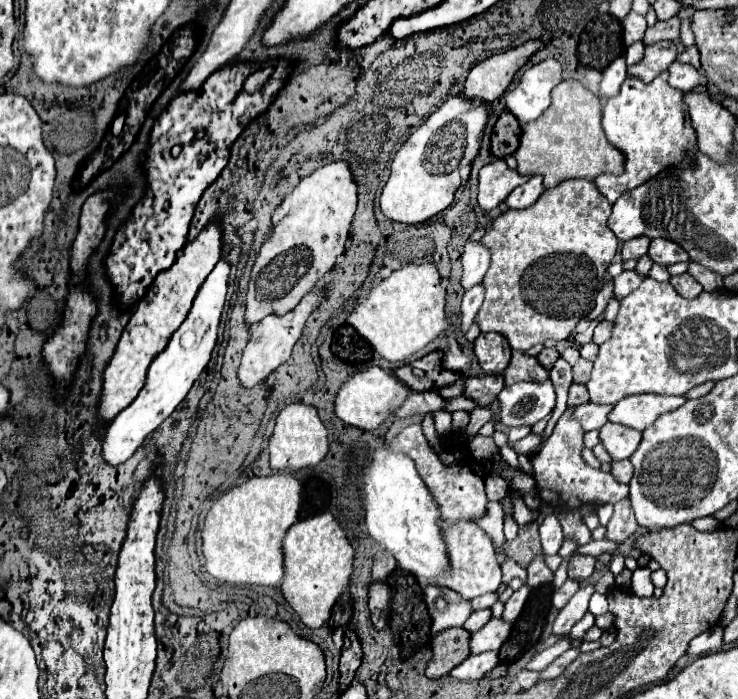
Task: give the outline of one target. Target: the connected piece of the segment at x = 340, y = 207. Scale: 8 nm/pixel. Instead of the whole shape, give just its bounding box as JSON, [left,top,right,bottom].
[246,160,358,324]

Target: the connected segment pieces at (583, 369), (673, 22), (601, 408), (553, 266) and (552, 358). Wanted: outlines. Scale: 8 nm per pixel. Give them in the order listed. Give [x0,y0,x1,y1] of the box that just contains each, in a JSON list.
[[572,358,592,384],[642,14,680,44],[570,404,612,432],[476,180,618,350],[538,348,558,370]]

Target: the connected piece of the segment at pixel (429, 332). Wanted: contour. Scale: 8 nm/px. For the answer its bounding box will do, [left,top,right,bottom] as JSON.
[350,264,450,362]

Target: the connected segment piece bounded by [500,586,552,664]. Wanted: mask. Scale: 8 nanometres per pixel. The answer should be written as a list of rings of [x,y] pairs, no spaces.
[[[548,586],[532,590],[524,612],[512,626],[512,636],[504,642],[504,648],[500,648],[500,662],[512,664],[540,642],[540,634],[550,610],[550,596],[552,590]]]

